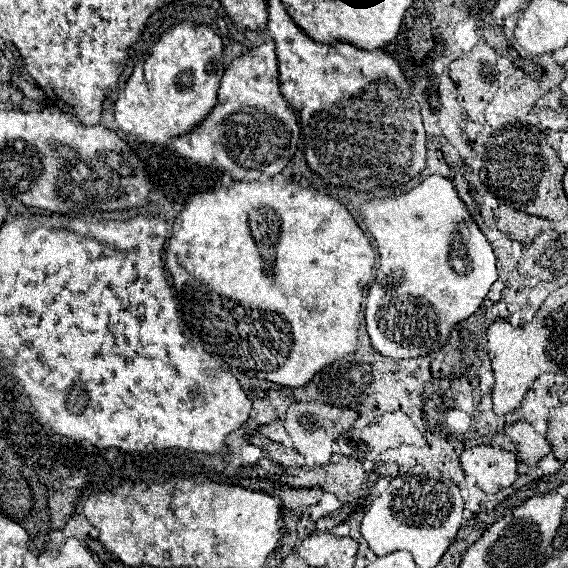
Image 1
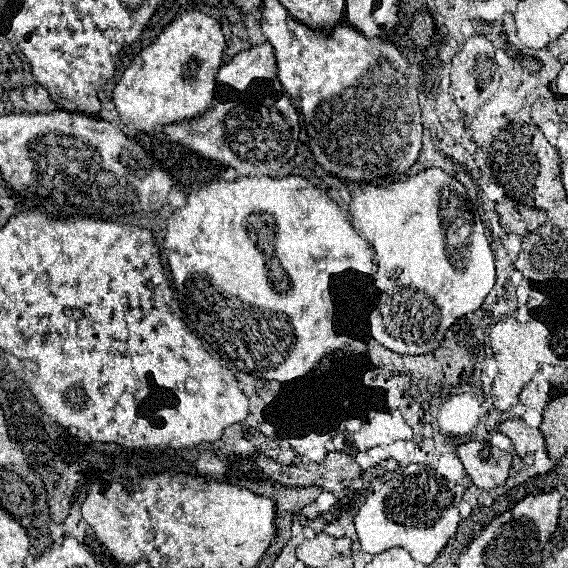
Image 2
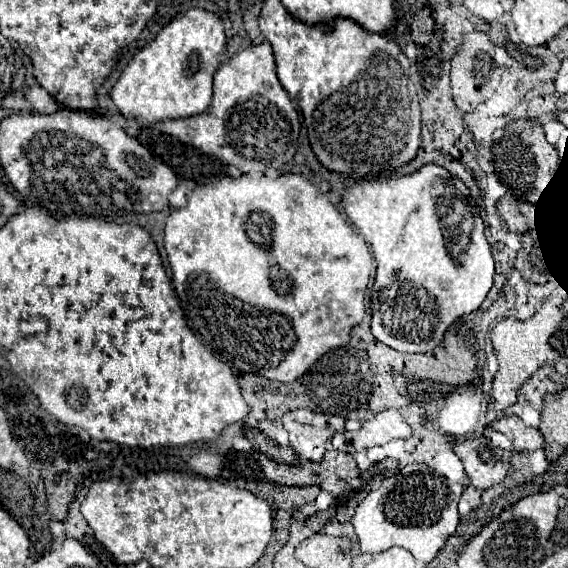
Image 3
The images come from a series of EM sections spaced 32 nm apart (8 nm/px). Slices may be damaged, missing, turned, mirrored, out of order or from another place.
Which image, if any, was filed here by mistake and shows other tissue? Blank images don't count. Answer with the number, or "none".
none

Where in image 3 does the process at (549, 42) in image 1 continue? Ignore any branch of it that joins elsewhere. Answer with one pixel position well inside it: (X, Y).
(540, 14)

